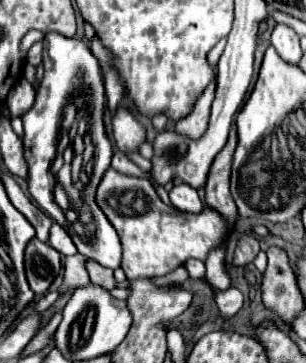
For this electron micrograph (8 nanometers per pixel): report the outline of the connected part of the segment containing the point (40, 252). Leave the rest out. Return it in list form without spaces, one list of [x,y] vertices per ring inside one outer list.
[[[32,238],[26,246],[26,258],[24,258],[26,278],[34,294],[44,294],[50,284],[54,282],[54,276],[62,270],[62,256],[56,252],[50,244],[40,242],[38,238]]]

